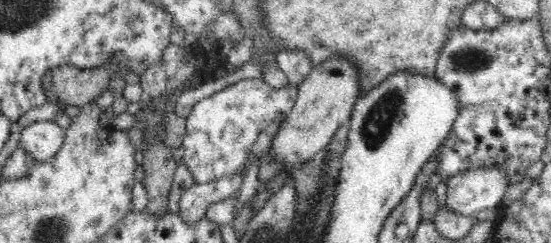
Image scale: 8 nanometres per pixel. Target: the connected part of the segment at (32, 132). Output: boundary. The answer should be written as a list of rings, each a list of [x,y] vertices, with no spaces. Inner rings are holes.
[[[54,120],[29,123],[19,139],[19,146],[32,154],[34,161],[45,162],[56,155],[64,143],[65,129]]]

